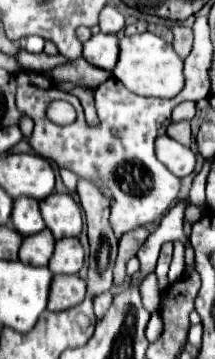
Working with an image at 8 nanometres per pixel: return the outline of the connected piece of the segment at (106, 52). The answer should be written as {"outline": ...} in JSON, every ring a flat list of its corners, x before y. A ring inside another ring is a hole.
{"outline":[[94,34,82,44,82,56,96,68,112,70,118,62,118,36,114,34]]}

